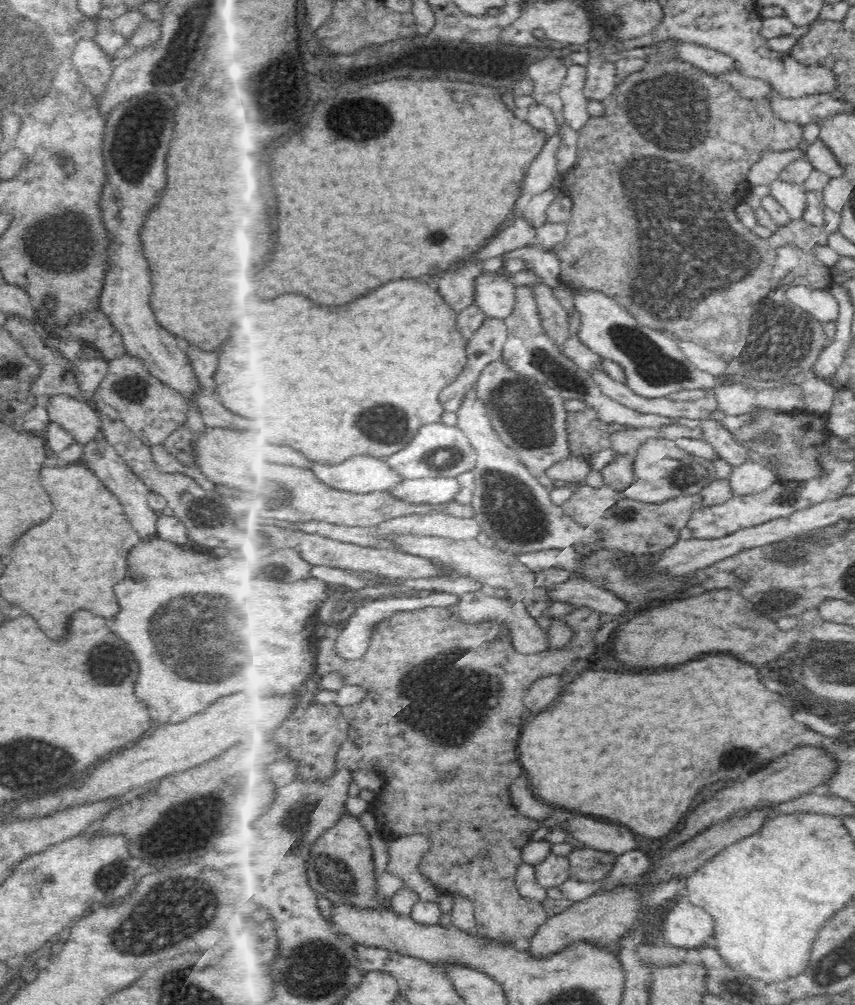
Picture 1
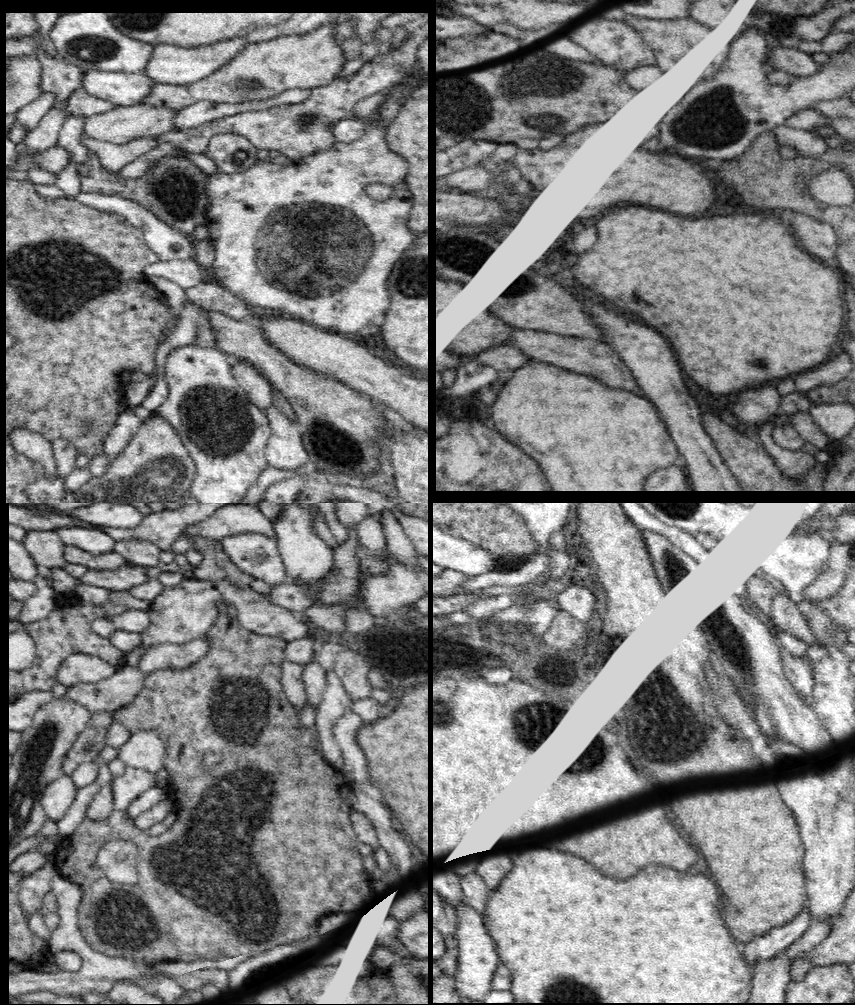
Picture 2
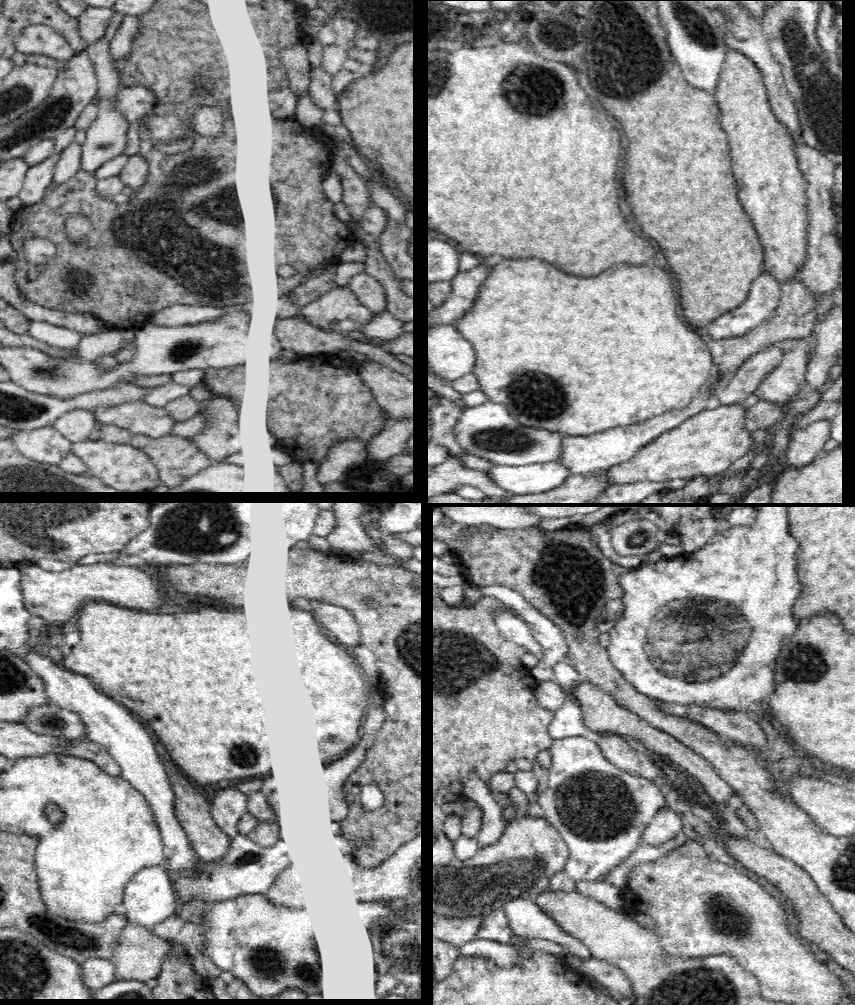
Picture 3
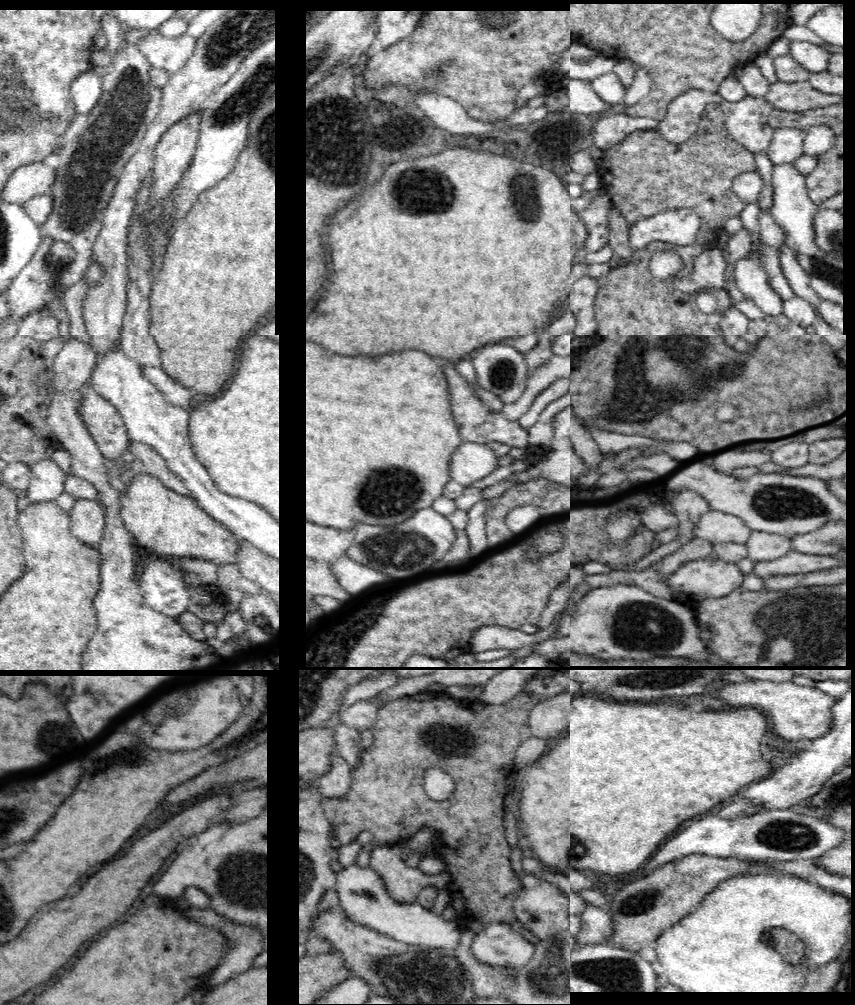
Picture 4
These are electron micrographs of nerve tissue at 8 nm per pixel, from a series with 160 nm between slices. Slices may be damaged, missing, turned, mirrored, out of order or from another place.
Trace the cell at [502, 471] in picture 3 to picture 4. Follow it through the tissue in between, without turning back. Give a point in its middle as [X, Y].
[359, 581]

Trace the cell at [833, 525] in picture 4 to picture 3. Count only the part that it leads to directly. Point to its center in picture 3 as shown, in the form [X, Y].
[11, 406]

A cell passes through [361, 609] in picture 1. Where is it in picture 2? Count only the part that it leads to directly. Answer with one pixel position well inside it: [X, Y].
[168, 245]

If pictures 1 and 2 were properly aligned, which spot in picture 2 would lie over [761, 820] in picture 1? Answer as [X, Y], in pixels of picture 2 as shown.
[602, 373]

